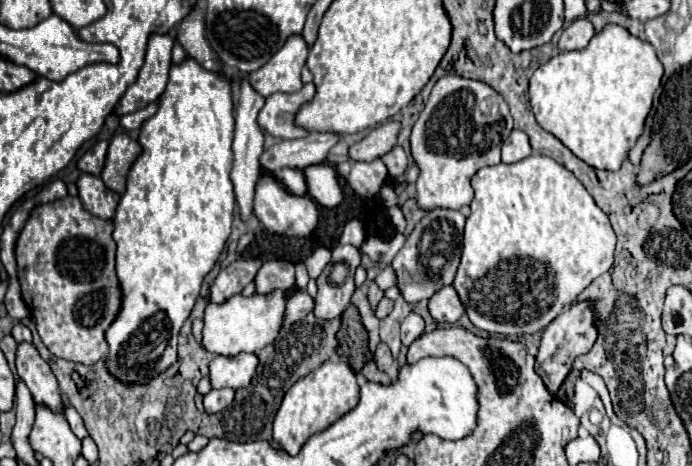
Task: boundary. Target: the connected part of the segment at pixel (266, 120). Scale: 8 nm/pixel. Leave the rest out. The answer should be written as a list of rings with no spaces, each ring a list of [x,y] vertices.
[[[305,84],[299,92],[295,94],[271,94],[265,100],[265,106],[259,112],[259,126],[269,132],[275,138],[287,140],[287,138],[301,138],[301,136],[309,136],[307,130],[299,128],[295,124],[295,116],[299,112],[299,108],[307,102],[311,102],[315,96],[315,84]]]

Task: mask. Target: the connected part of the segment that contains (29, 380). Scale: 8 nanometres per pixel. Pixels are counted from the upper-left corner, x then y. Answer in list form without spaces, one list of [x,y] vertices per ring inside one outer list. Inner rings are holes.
[[[19,342],[17,344],[15,366],[17,366],[19,378],[25,380],[35,402],[43,402],[51,410],[61,412],[63,394],[57,386],[57,380],[49,368],[49,364],[39,356],[33,342]]]

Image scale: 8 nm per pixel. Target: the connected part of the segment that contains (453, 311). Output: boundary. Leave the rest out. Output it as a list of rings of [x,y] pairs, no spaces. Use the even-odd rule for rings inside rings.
[[[445,286],[431,296],[429,312],[431,312],[433,320],[439,322],[439,324],[455,324],[463,316],[465,308],[463,308],[455,288]]]

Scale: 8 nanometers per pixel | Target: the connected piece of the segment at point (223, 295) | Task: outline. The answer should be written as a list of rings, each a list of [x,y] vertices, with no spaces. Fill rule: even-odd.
[[[243,258],[223,268],[211,286],[211,302],[223,304],[229,296],[241,294],[241,290],[254,280],[261,264],[263,258]]]

